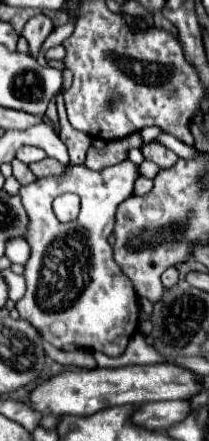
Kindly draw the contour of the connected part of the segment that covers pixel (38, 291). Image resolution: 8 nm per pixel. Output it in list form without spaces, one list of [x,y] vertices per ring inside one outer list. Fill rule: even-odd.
[[[131,160],[119,162],[115,166],[109,166],[105,170],[93,172],[87,166],[67,166],[67,172],[63,176],[51,176],[51,178],[39,178],[33,184],[21,186],[19,194],[23,198],[23,206],[31,218],[27,242],[31,246],[31,258],[25,264],[25,280],[27,280],[27,292],[17,302],[17,312],[23,320],[31,322],[35,330],[55,348],[65,346],[81,346],[89,350],[99,350],[107,356],[119,356],[127,348],[131,336],[139,328],[139,316],[137,316],[137,292],[133,288],[133,282],[121,272],[117,262],[113,260],[113,248],[107,242],[109,234],[115,226],[115,210],[117,206],[133,196],[135,180],[139,178],[139,164],[133,164]],[[73,192],[81,198],[81,210],[79,216],[73,222],[59,222],[53,214],[51,202],[65,194]]]

